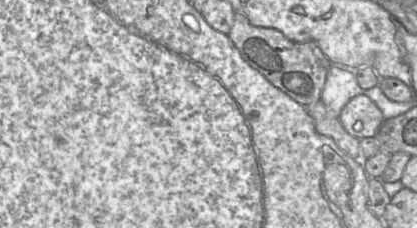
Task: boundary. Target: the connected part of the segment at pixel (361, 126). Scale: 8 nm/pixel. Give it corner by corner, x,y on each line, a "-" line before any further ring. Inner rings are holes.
367,95
353,97
338,117
346,131
359,140
373,137
384,122
384,115

